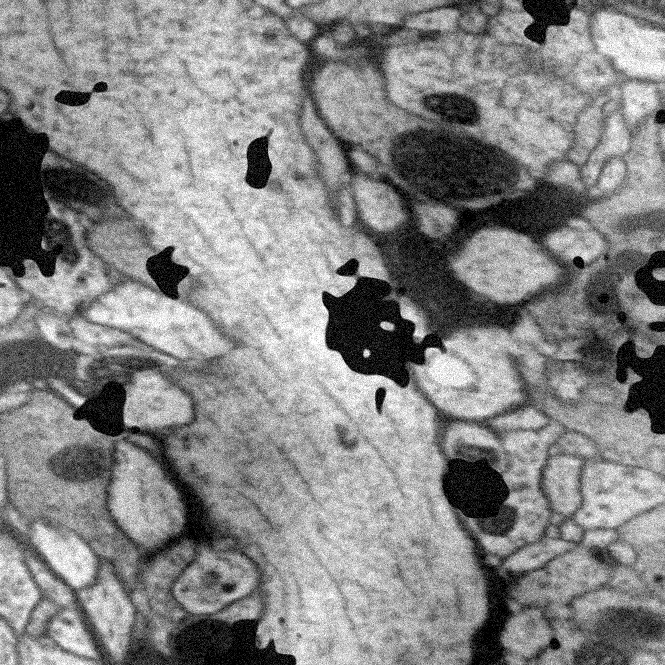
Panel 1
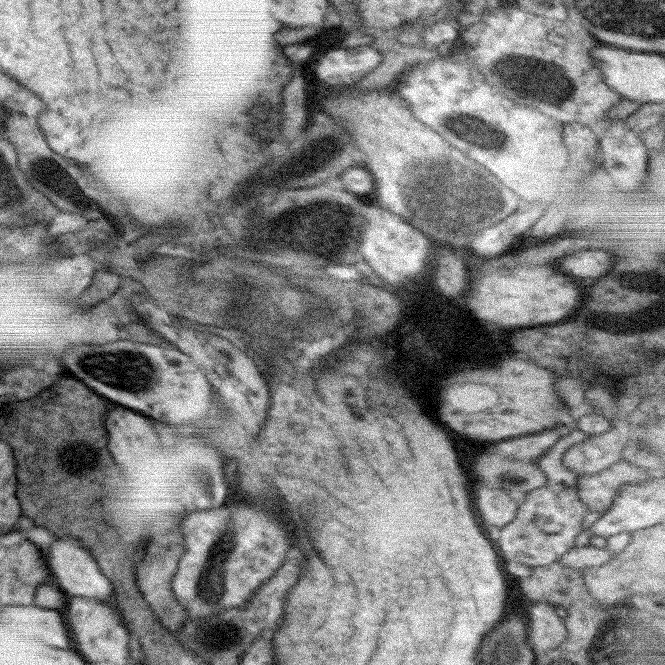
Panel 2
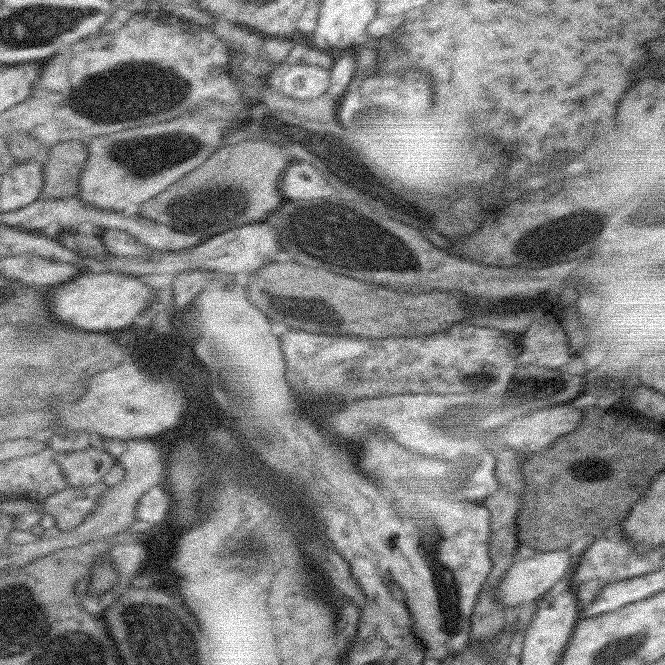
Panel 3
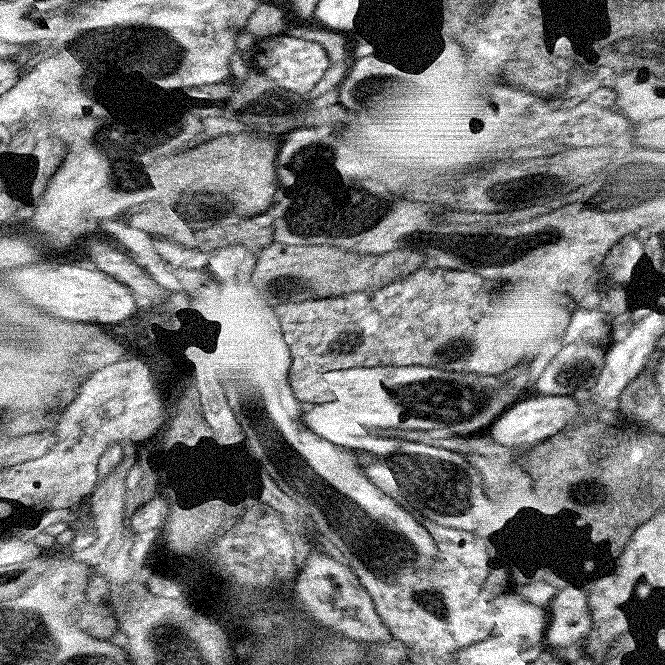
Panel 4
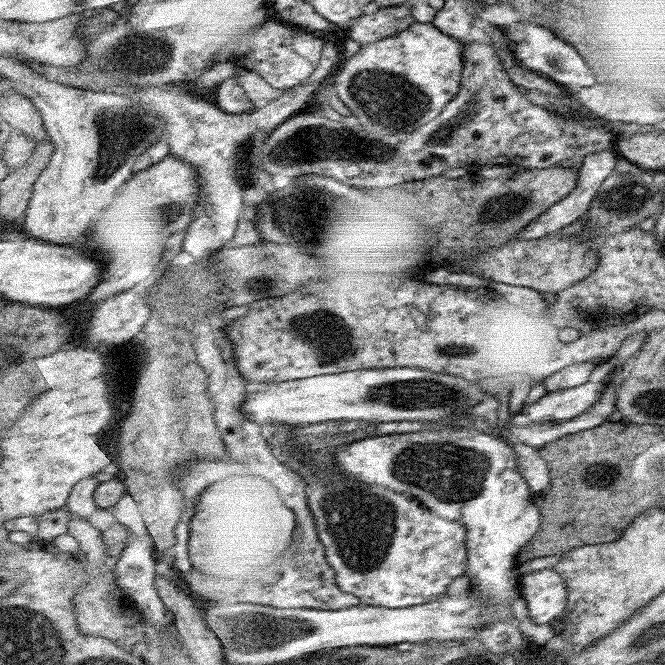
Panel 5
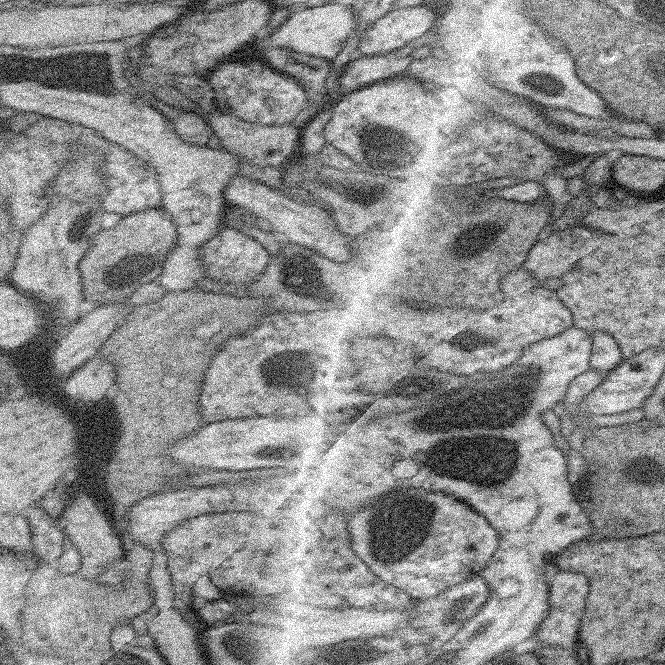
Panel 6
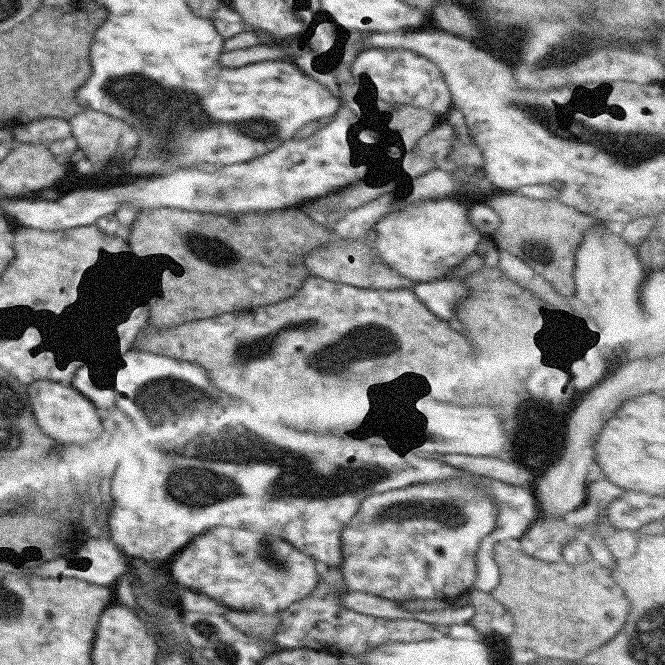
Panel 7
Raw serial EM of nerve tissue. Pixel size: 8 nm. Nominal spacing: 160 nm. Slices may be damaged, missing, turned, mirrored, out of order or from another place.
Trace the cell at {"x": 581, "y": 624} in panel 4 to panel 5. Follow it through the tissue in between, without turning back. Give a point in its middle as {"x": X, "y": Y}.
{"x": 547, "y": 594}

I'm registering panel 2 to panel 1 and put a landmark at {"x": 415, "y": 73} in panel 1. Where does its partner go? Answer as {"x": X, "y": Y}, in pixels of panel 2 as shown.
{"x": 413, "y": 80}

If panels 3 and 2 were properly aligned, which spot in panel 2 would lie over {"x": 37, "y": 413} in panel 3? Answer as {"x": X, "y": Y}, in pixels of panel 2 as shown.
{"x": 637, "y": 408}

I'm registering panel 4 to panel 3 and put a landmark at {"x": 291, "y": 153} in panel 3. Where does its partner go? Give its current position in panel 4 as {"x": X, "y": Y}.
{"x": 298, "y": 130}

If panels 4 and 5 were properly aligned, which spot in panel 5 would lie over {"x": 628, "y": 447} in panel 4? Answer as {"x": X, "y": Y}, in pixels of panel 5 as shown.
{"x": 629, "y": 433}

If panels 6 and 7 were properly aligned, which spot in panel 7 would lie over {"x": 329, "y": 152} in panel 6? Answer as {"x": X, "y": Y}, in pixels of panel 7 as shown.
{"x": 326, "y": 125}

